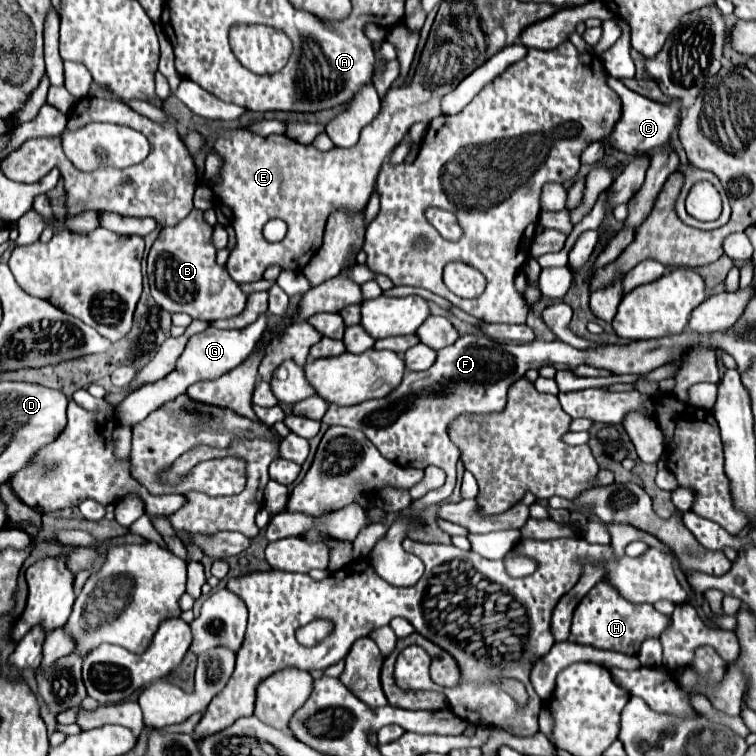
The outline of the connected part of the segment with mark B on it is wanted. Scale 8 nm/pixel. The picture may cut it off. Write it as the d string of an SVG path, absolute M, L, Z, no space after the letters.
M192 209L174 227L164 227L148 255L148 279L154 301L168 313L188 313L192 319L216 321L242 313L248 295L224 267L216 263L216 249L210 243L212 227L204 223L202 211Z

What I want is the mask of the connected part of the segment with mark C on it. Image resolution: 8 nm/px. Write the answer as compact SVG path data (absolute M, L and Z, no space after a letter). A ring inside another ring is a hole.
M608 77L608 85L622 99L622 117L610 133L610 145L614 149L630 155L630 157L632 157L632 153L648 153L652 149L660 149L662 145L666 145L670 135L678 127L678 111L680 111L682 103L674 101L670 105L662 105L662 103L650 101L650 99L634 93L634 91L630 91L620 79L614 79L614 77Z

